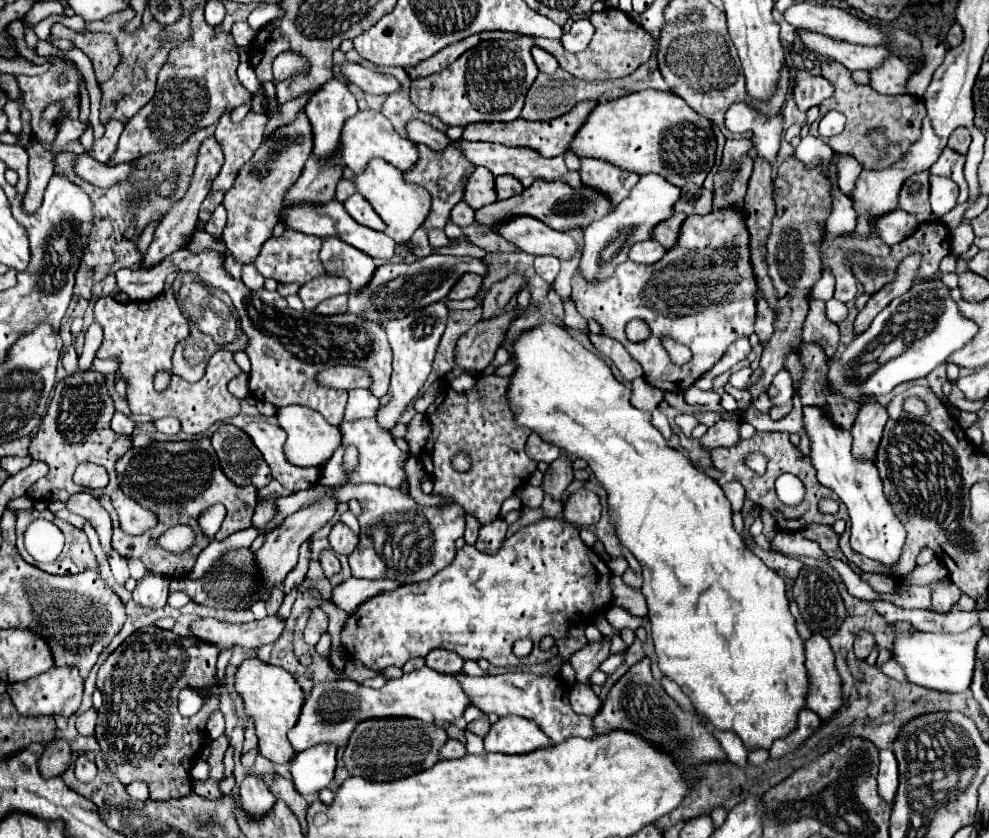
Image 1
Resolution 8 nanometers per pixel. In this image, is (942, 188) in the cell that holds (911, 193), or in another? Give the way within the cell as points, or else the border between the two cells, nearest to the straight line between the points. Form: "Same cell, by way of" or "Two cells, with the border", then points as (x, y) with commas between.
Two cells, with the border (930, 174), (929, 191), (932, 214)

